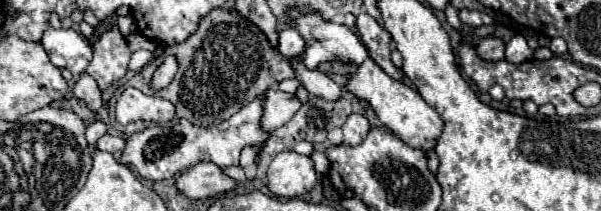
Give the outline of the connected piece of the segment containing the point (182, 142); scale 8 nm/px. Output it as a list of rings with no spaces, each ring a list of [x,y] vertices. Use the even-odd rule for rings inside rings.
[[[264,96],[254,98],[242,110],[238,110],[234,116],[230,116],[228,120],[224,120],[222,124],[212,126],[212,128],[198,128],[182,118],[172,128],[154,126],[154,128],[146,128],[144,132],[132,134],[128,138],[126,148],[122,150],[122,154],[118,158],[118,162],[134,168],[138,176],[148,178],[148,180],[174,178],[174,174],[178,174],[198,162],[204,162],[204,160],[210,160],[218,166],[234,166],[234,164],[238,164],[240,150],[244,146],[248,146],[248,144],[262,146],[268,138],[268,134],[258,124],[260,116],[262,116],[262,98]]]

